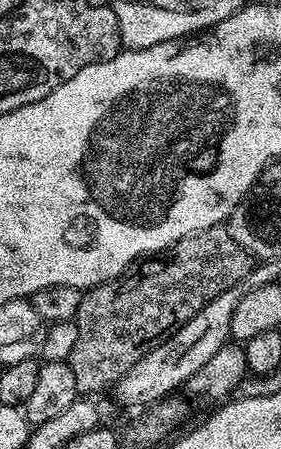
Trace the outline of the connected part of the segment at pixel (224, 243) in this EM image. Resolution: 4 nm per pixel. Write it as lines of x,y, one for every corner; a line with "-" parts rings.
224,224
215,227
207,227
203,231
199,231
195,235
187,235
183,239
179,239
174,245
169,245
161,252
152,254
148,257
140,258
133,262
120,277
105,281
101,285
94,285
91,289
86,289
81,295
81,306
76,315
77,326
79,327
79,340
76,341
75,347
71,350
67,364
75,375
75,387
78,394
81,395
101,395
104,389
112,390
127,375
131,367
139,362
139,359
147,355
155,347
159,347
173,332
183,327
188,320
191,320
196,313
200,311
205,304
211,303
216,296
223,294
232,284
238,283
250,268
255,264
254,258
246,249
239,247
239,243
235,243
235,239
230,235
228,228

